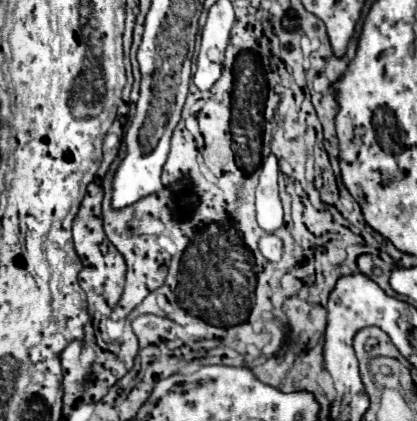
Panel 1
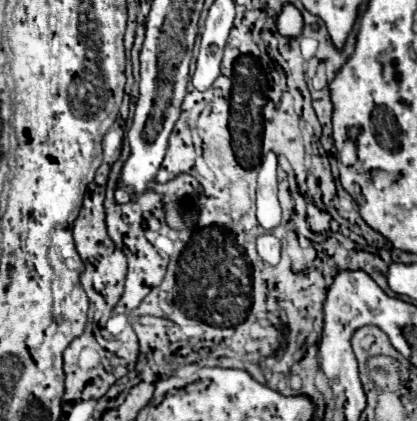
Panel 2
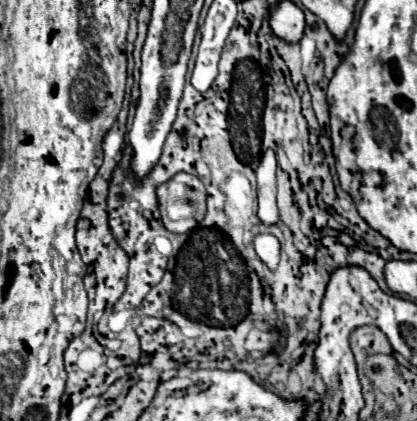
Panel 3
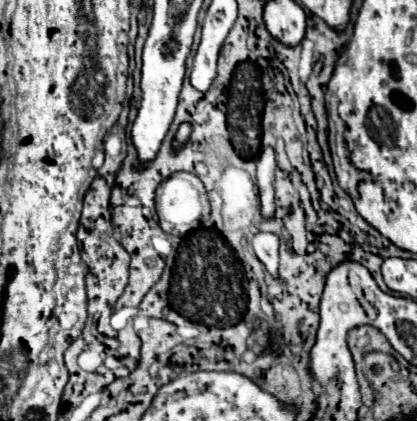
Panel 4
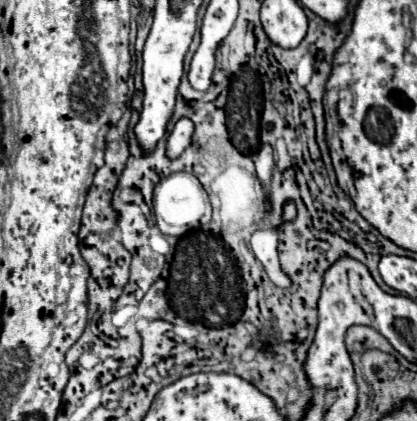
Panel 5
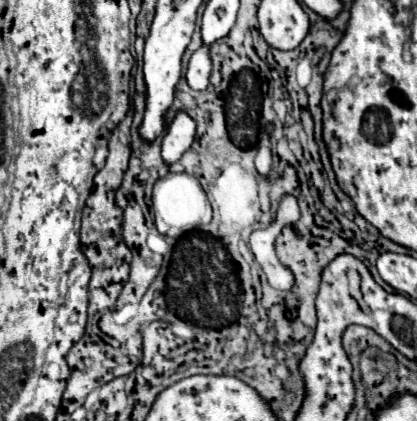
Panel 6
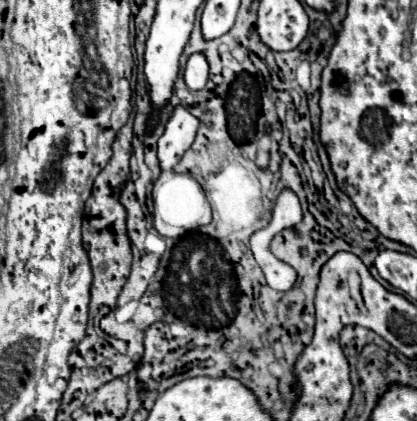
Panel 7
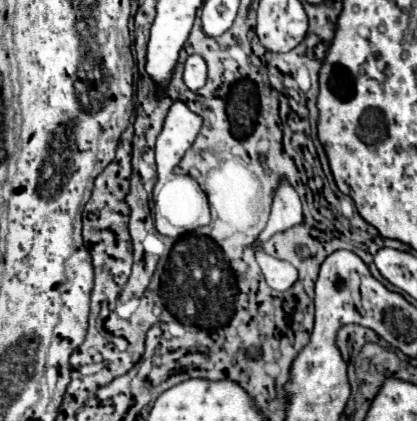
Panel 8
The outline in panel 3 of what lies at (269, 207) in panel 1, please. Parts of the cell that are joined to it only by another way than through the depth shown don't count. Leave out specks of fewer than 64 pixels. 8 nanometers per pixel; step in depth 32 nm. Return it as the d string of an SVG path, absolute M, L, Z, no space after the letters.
M266 150L258 166L258 218L264 226L280 222L276 204L276 154Z

